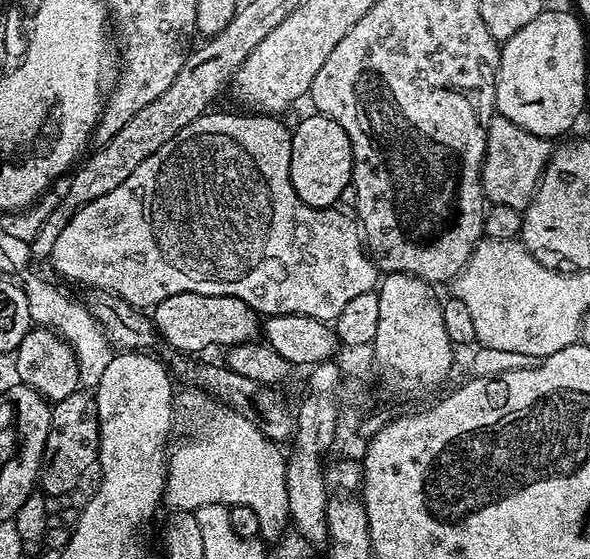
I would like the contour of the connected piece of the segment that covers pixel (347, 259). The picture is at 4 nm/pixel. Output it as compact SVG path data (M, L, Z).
M237 112L241 114L201 114L183 132L175 132L155 156L147 156L119 188L107 192L107 196L99 196L99 200L91 200L91 204L83 204L67 223L67 228L59 235L51 257L51 265L57 269L58 279L66 278L77 286L90 286L93 292L117 294L127 304L138 308L157 306L167 296L179 296L179 292L195 292L203 296L235 296L243 300L258 315L302 314L317 318L321 322L332 323L343 312L343 307L354 296L363 296L363 292L373 290L379 282L379 271L373 259L367 253L363 241L361 227L352 213L344 214L341 208L314 210L312 206L303 204L291 184L291 140L290 127L281 123L282 119L268 114Z

